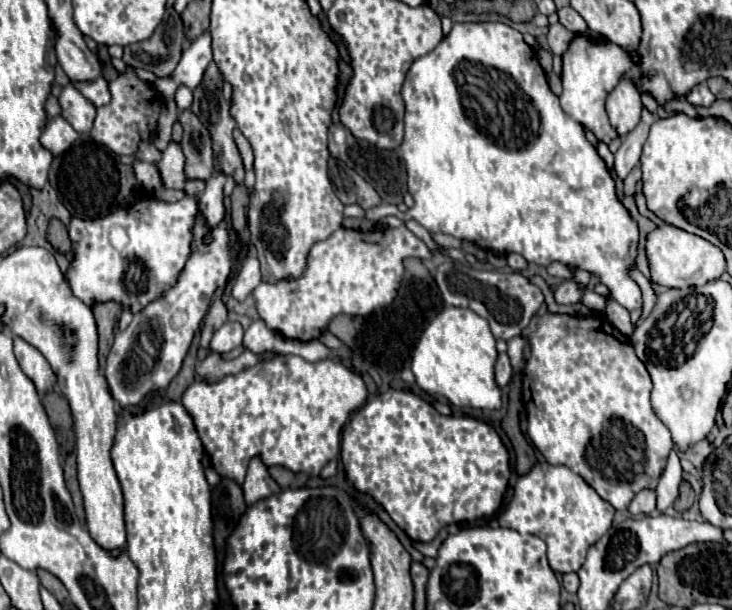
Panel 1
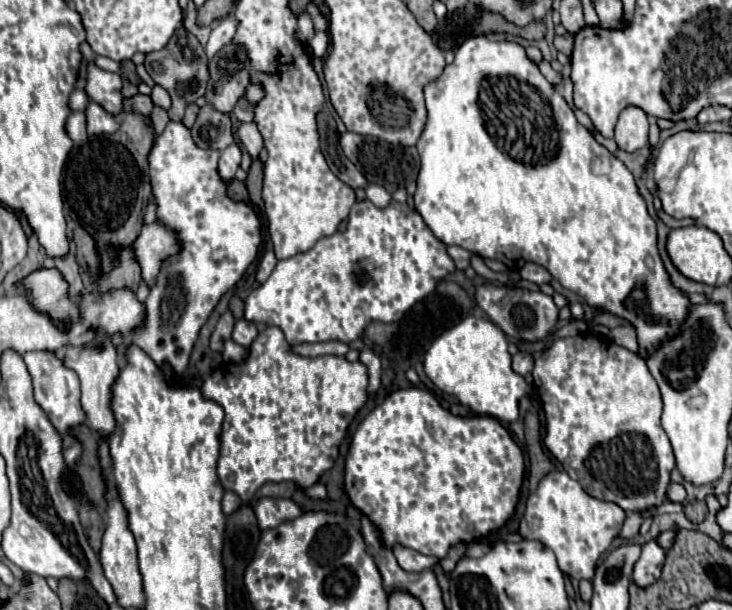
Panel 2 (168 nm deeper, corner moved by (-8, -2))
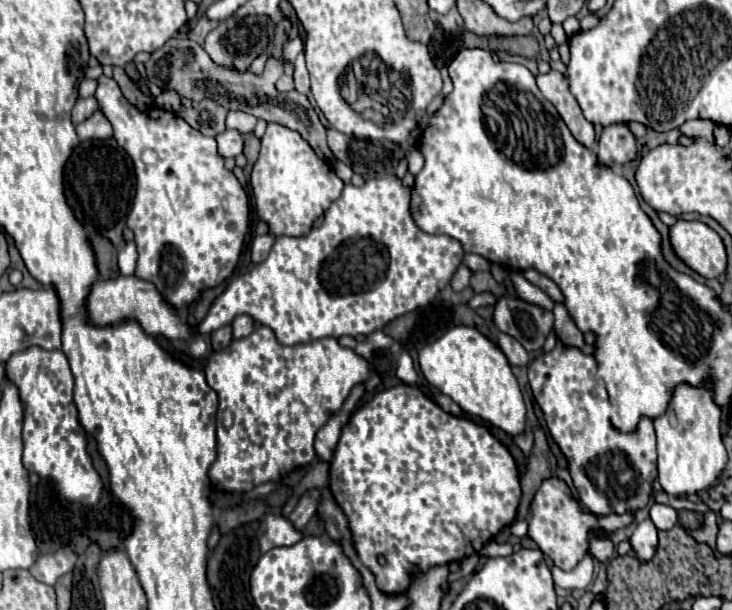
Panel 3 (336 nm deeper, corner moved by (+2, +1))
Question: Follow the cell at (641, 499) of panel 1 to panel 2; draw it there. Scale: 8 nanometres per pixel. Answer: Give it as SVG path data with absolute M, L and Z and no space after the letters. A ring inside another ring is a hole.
M633 511L631 515L627 515L625 525L623 525L623 529L621 529L621 537L631 539L633 535L637 535L643 521L645 521L645 519L643 519L643 511Z

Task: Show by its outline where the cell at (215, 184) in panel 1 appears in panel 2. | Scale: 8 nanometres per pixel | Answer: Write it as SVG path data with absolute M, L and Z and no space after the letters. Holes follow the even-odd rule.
M235 143L221 151L221 157L219 157L219 175L221 175L221 179L225 183L235 179L235 171L239 169L239 163L241 163L241 151L239 151L239 147Z

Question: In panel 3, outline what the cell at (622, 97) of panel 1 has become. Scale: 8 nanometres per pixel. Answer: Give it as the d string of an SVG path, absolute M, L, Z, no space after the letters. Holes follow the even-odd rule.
M621 124L603 128L597 142L597 162L609 168L623 166L635 158L635 136Z

